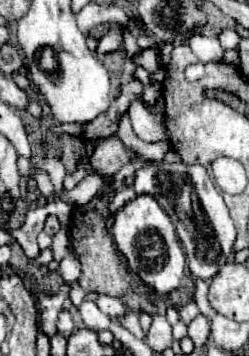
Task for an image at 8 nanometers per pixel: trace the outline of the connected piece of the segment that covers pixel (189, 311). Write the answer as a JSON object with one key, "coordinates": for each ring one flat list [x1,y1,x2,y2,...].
{"coordinates":[[190,301,190,303,186,303,184,307,180,307,180,319,182,319,182,321,190,323,190,321,192,321,196,315,200,315,196,301]]}

